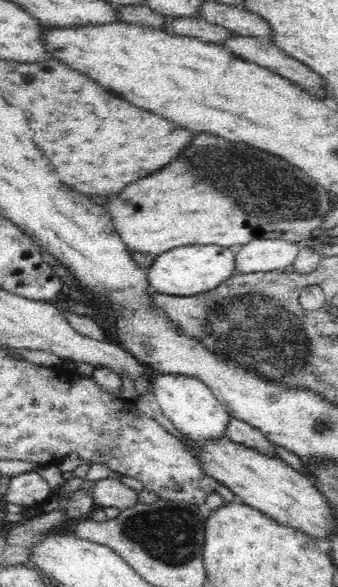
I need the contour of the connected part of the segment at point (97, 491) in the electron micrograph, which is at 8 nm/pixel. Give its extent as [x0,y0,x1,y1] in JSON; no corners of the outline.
[89,478,138,510]

